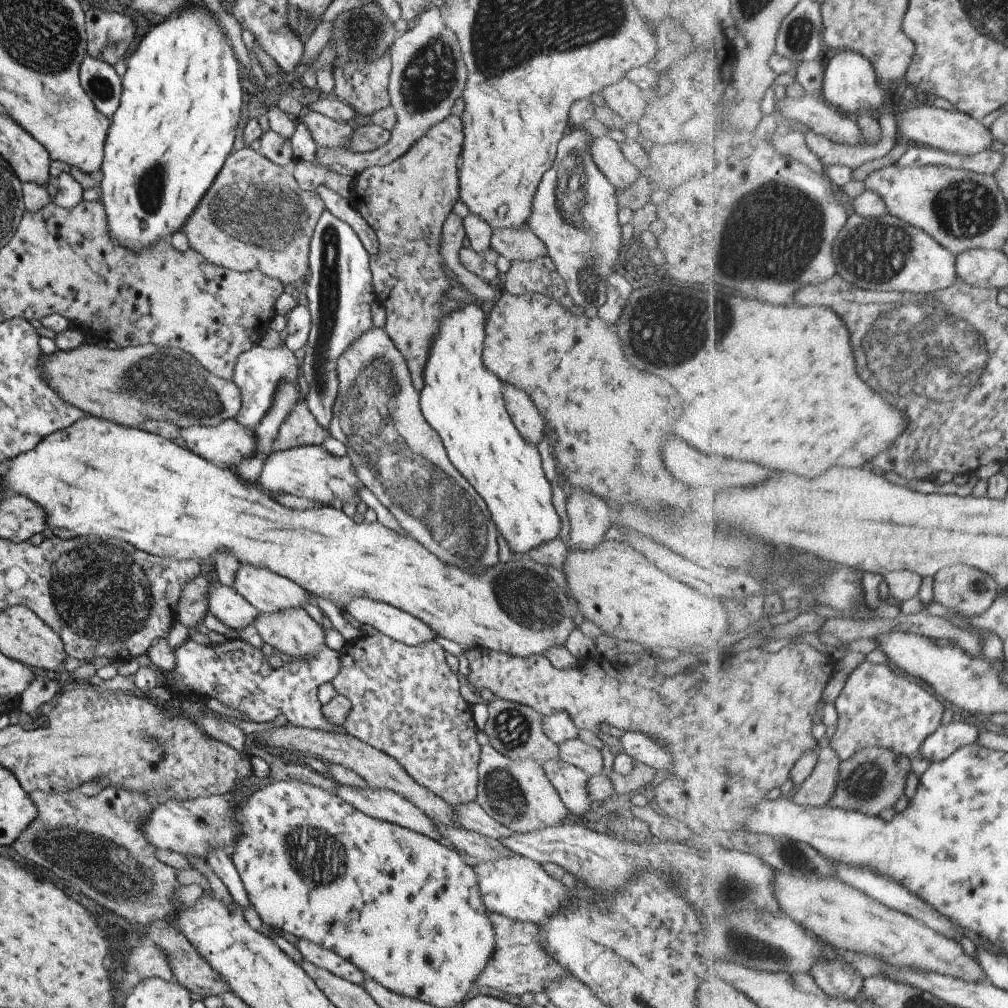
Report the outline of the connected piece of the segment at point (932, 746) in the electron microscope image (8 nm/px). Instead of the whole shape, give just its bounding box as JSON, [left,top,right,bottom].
[921,721,980,763]

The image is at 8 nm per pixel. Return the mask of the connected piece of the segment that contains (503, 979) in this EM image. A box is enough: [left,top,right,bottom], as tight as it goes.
[474,912,575,996]

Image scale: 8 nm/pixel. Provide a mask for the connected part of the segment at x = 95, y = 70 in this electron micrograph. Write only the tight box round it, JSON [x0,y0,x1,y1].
[78,56,122,119]

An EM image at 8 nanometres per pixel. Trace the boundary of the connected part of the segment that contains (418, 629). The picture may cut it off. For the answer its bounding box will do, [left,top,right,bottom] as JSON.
[341,597,436,647]

